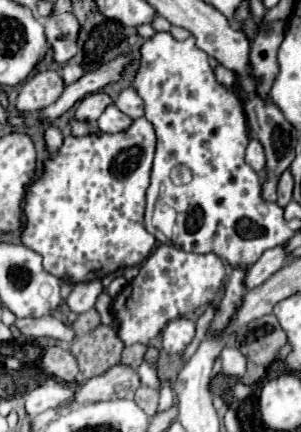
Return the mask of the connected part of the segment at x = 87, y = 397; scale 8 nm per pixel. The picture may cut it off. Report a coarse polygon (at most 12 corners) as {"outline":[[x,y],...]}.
{"outline":[[114,365],[76,389],[76,405],[132,397],[136,369]]}

